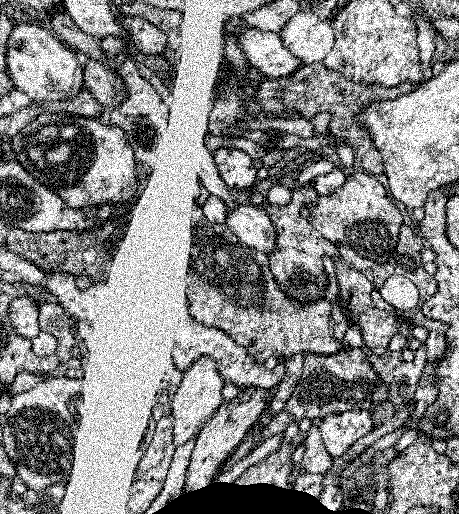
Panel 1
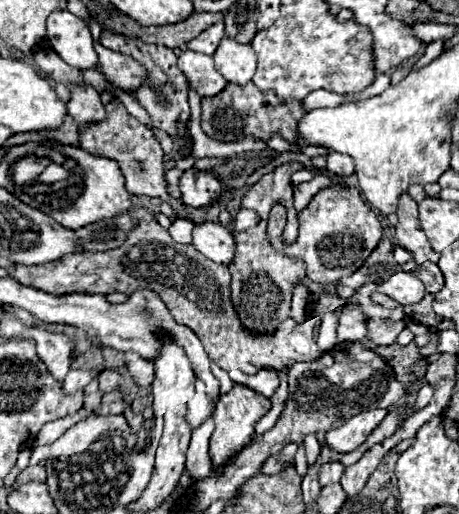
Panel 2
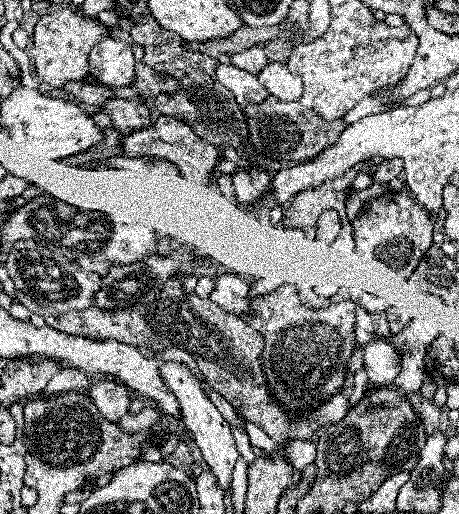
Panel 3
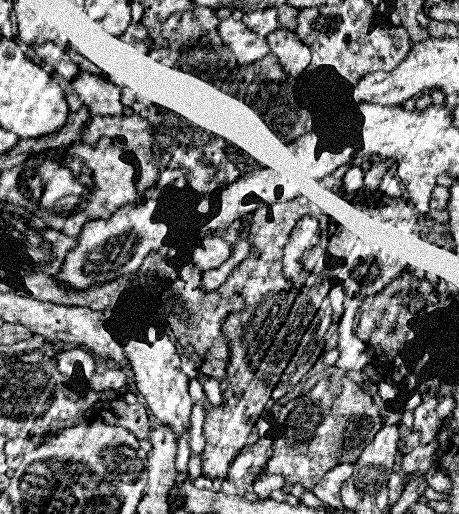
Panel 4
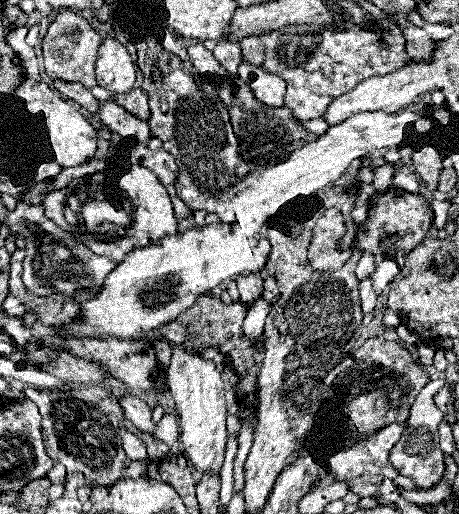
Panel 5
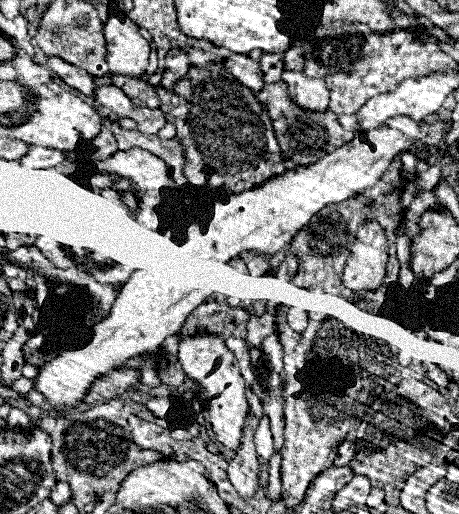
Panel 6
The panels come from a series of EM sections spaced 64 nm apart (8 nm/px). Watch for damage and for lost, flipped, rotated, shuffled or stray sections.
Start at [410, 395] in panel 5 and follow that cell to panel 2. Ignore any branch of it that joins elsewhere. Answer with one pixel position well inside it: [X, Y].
[325, 393]

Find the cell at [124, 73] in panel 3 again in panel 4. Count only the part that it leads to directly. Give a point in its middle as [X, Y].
[107, 11]

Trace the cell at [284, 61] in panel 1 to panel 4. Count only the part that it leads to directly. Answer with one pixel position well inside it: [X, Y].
[250, 49]

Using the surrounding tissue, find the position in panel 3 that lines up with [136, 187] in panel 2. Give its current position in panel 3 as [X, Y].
[171, 240]

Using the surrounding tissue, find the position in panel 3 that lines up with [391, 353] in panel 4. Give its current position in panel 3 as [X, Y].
[431, 349]

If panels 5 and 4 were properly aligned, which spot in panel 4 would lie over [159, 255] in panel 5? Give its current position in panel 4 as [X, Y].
[110, 221]

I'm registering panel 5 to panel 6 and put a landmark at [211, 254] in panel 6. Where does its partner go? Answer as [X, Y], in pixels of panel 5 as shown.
[202, 273]

